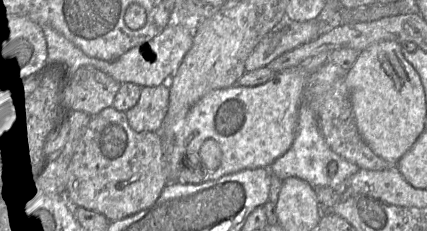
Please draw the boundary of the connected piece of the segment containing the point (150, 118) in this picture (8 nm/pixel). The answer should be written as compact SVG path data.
M164 84L142 87L135 106L125 112L130 127L140 132L161 131L169 107L170 88Z

